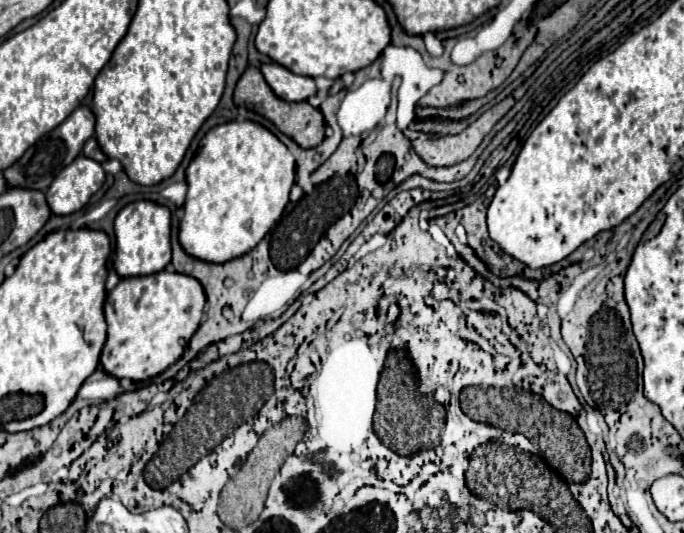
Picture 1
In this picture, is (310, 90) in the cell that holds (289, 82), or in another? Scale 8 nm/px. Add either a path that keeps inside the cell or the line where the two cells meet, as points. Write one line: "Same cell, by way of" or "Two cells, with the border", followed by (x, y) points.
Same cell, by way of (299, 91)

